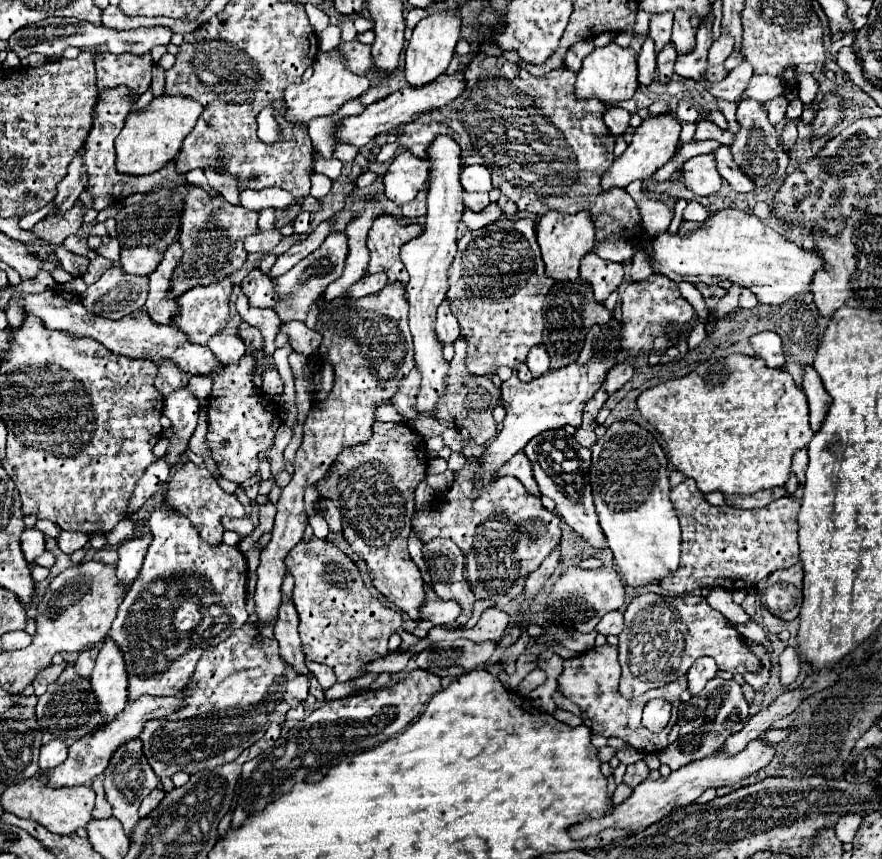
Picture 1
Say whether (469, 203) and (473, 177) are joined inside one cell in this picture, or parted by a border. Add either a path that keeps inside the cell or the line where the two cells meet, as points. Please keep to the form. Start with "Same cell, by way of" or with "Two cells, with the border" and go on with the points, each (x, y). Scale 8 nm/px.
Two cells, with the border (465, 192), (475, 192), (475, 194), (488, 194)

